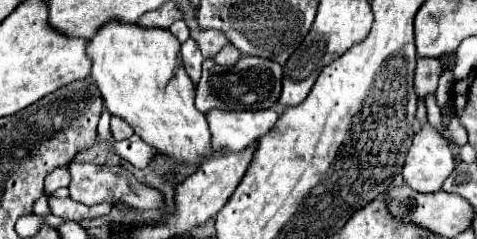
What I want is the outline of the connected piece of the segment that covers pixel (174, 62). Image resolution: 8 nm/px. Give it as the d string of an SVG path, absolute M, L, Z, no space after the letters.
M108 22L94 40L88 42L92 58L92 78L96 80L104 106L112 116L122 118L158 154L172 162L198 166L202 158L214 156L212 134L206 116L196 110L196 86L188 78L180 54L180 42L170 30L142 30L138 24Z

